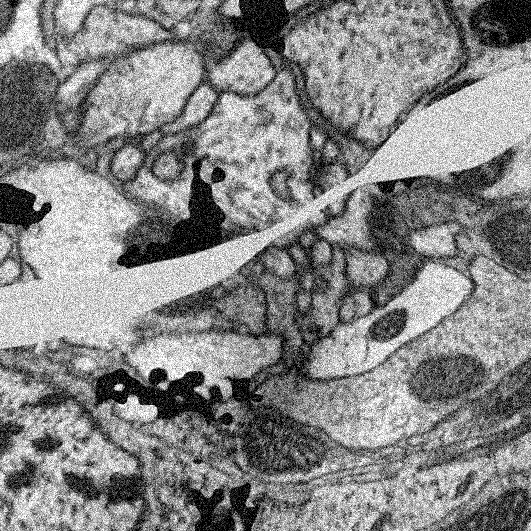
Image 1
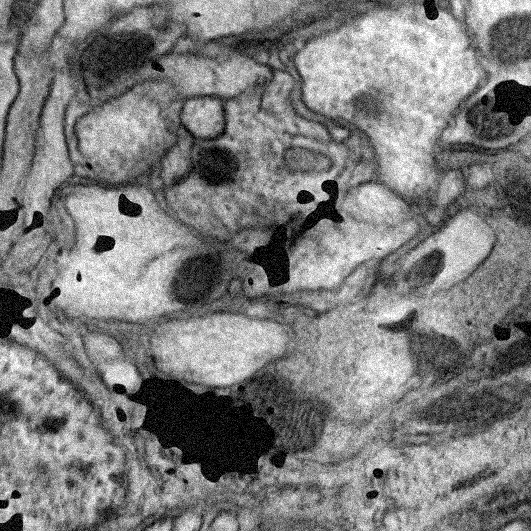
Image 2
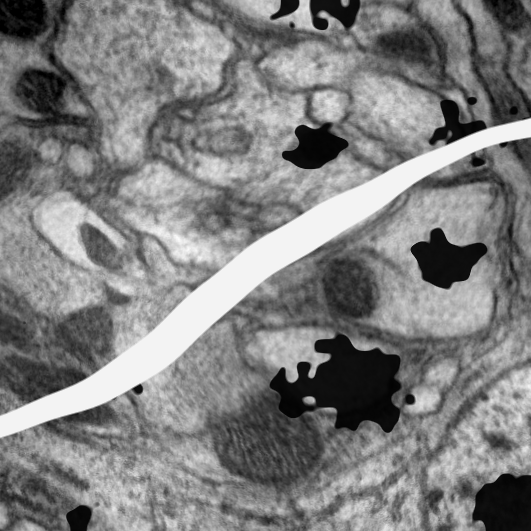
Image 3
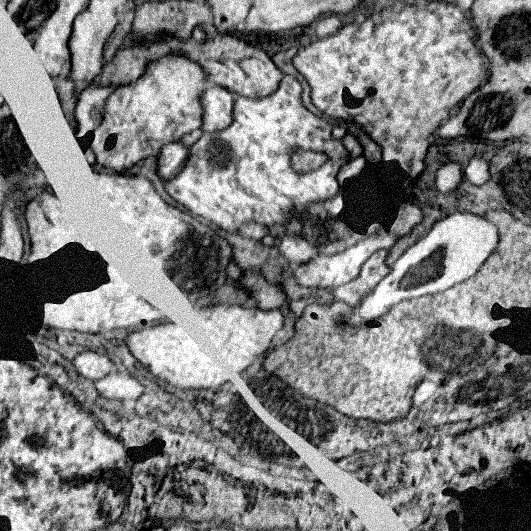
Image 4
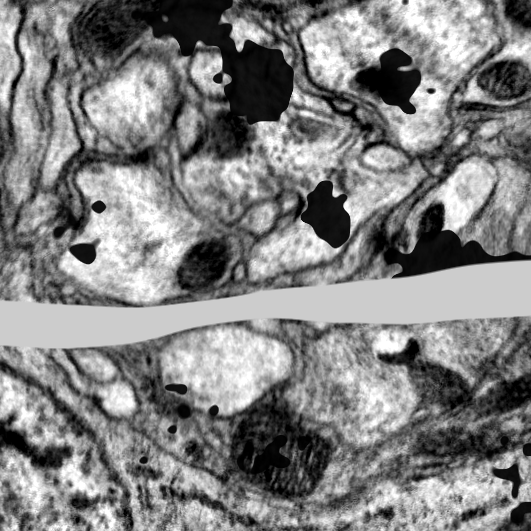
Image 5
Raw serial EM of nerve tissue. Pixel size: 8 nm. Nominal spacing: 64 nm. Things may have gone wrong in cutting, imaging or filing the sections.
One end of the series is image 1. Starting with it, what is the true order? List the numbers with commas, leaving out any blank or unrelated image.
1, 4, 3, 2, 5

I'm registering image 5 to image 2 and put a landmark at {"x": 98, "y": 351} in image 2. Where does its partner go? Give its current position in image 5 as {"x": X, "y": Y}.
{"x": 93, "y": 375}

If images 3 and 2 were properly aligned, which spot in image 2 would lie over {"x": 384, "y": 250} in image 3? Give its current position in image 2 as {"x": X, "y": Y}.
{"x": 162, "y": 246}

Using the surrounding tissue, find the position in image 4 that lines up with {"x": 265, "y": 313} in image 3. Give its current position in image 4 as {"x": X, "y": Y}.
{"x": 275, "y": 297}

